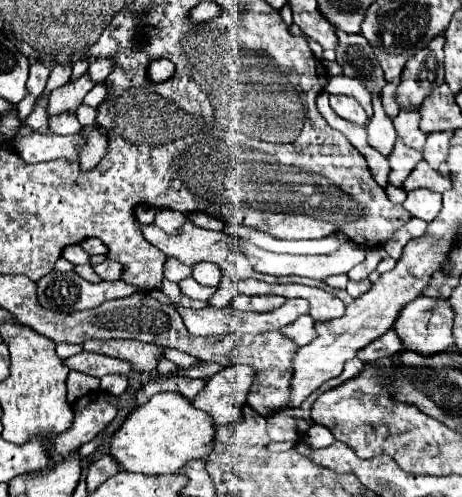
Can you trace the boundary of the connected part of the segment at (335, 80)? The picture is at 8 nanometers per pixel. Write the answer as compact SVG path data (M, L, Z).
M339 75L339 77L331 77L329 83L327 83L327 87L325 87L325 91L331 95L353 96L359 101L368 117L373 115L372 96L369 91L365 89L365 85L359 83L357 79L343 77L343 75Z

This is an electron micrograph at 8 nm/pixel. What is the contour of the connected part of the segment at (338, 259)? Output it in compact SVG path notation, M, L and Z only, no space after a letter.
M241 241L243 253L249 259L249 263L253 265L253 269L259 269L261 273L269 273L269 275L299 275L299 277L311 277L311 279L327 279L331 275L343 275L349 273L355 265L359 265L361 261L365 261L365 249L359 247L353 241L347 241L337 253L331 255L279 255L279 253L271 253L259 247L249 247L245 241Z

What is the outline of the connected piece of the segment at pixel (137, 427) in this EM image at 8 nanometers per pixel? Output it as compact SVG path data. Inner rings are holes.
M157 393L145 405L139 405L111 437L111 455L125 471L145 475L179 473L189 461L209 457L213 451L215 425L209 413L193 407L179 393Z

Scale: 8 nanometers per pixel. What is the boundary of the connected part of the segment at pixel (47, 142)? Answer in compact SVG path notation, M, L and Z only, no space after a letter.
M81 133L75 135L27 135L27 137L15 137L13 146L17 155L27 163L43 163L43 161L55 161L55 159L67 159L77 161L79 149L85 145L85 137Z

